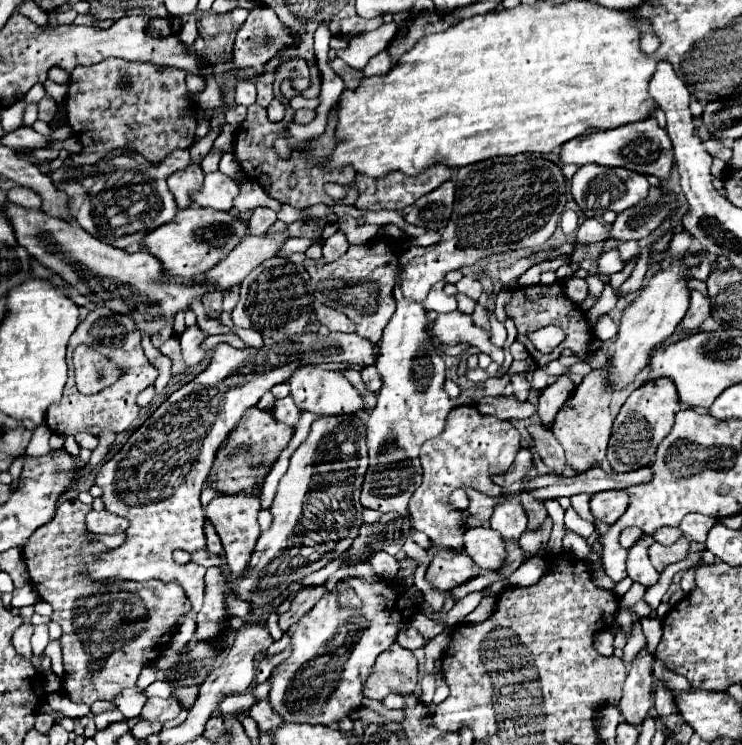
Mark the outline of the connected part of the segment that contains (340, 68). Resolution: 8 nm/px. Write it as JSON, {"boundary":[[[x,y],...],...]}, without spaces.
{"boundary":[[[334,57],[330,61],[330,67],[344,79],[344,87],[348,87],[348,89],[356,89],[358,87],[358,81],[362,79],[362,71],[350,69],[350,65],[346,65],[340,57]]]}

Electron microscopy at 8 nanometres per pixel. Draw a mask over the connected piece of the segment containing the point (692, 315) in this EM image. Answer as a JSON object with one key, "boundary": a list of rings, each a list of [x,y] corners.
{"boundary":[[[692,291],[690,293],[690,307],[688,307],[684,319],[680,321],[680,327],[686,329],[686,331],[698,329],[706,317],[710,317],[710,303],[708,303],[708,299],[704,295],[700,295],[698,291]]]}

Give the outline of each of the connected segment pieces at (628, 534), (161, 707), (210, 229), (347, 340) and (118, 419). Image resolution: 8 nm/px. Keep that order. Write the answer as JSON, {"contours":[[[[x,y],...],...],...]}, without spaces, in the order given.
{"contours":[[[[626,527],[626,529],[620,533],[620,545],[622,545],[624,549],[628,549],[628,547],[632,547],[634,541],[638,541],[640,537],[642,537],[642,531],[640,531],[638,527]]],[[[152,697],[146,701],[140,717],[136,717],[136,721],[170,721],[174,717],[178,717],[180,713],[180,703],[176,699],[160,699],[160,697]]],[[[188,207],[184,211],[178,211],[174,221],[164,223],[154,231],[146,233],[142,243],[148,247],[152,255],[156,255],[162,261],[170,277],[174,279],[182,277],[184,281],[190,281],[190,277],[198,277],[210,271],[216,263],[220,263],[222,257],[226,257],[246,235],[248,225],[244,219],[236,219],[226,211]]],[[[304,333],[302,341],[288,341],[288,343],[272,343],[270,347],[264,345],[260,349],[244,347],[236,349],[228,343],[218,343],[210,351],[210,363],[208,367],[198,373],[190,383],[182,385],[178,391],[174,391],[122,445],[122,449],[106,461],[98,473],[96,473],[96,485],[102,487],[102,501],[104,507],[110,509],[116,515],[122,515],[130,521],[126,533],[126,541],[116,547],[102,551],[100,555],[90,555],[80,567],[82,575],[92,581],[104,581],[104,579],[124,579],[124,581],[174,581],[178,583],[188,599],[192,601],[192,611],[198,613],[204,599],[204,581],[200,575],[204,573],[176,573],[174,567],[180,569],[172,561],[172,551],[182,549],[188,553],[206,549],[206,535],[204,535],[204,507],[200,503],[202,487],[210,475],[210,469],[216,459],[216,451],[220,449],[226,435],[236,427],[240,417],[246,409],[254,407],[260,397],[270,391],[272,385],[284,383],[290,377],[290,371],[294,371],[300,365],[316,365],[316,363],[344,363],[344,365],[372,365],[376,357],[376,347],[362,339],[356,333],[330,333],[328,337],[316,335],[316,333]]],[[[98,307],[92,313],[88,313],[88,317],[78,325],[78,329],[72,333],[70,343],[68,343],[68,353],[72,357],[74,347],[78,347],[80,343],[88,343],[92,345],[96,351],[104,353],[114,365],[118,365],[118,369],[122,371],[120,379],[102,389],[96,395],[82,395],[76,385],[74,385],[74,377],[72,373],[68,375],[68,383],[64,387],[64,395],[56,405],[50,405],[48,413],[46,413],[46,425],[60,435],[78,435],[78,433],[90,433],[94,437],[98,437],[104,429],[112,429],[114,433],[126,431],[130,429],[132,421],[138,417],[138,403],[136,397],[156,381],[158,371],[152,367],[152,363],[146,359],[142,347],[140,347],[140,333],[136,331],[136,325],[130,317],[118,315],[110,309]]]]}

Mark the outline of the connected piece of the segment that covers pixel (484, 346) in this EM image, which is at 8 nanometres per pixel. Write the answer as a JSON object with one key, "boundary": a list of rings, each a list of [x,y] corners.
{"boundary":[[[452,311],[452,313],[438,315],[432,325],[432,333],[440,343],[446,343],[446,345],[470,343],[470,345],[476,345],[482,353],[488,353],[498,363],[498,367],[502,367],[504,363],[504,351],[490,343],[488,331],[474,325],[470,313]]]}

